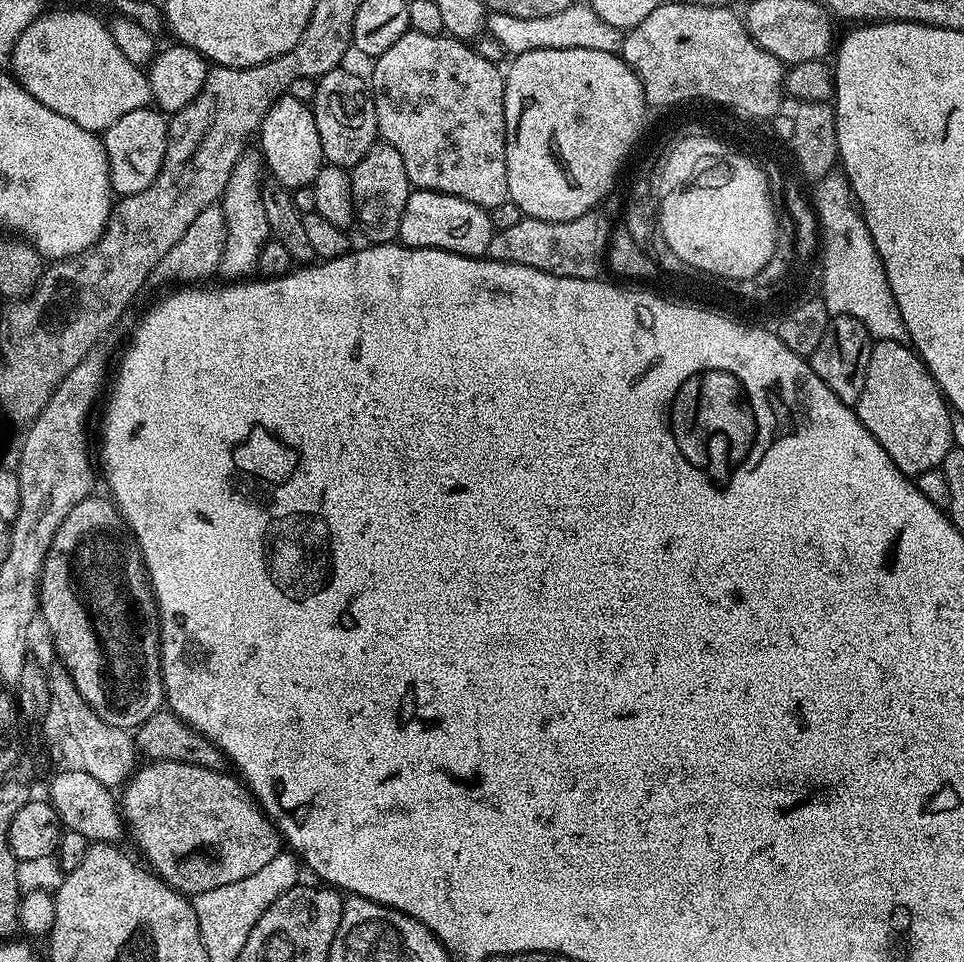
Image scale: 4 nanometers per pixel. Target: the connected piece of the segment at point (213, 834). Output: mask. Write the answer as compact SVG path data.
M157 760L145 765L123 785L122 815L127 831L130 836L132 832L137 846L149 860L151 871L177 892L195 894L239 882L257 873L282 851L282 833L264 813L243 779L227 776L224 770L180 764L176 760Z

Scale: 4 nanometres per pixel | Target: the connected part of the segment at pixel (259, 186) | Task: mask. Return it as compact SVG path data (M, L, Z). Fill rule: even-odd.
M245 150L238 158L234 170L230 170L230 182L226 182L226 190L222 197L224 248L218 272L221 277L229 276L228 280L232 282L251 277L256 272L260 252L270 239L266 209L262 206L264 176L266 180L266 169L259 151Z

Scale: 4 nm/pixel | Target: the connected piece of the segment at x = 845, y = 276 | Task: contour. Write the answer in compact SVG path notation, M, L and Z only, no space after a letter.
M842 174L822 178L824 187L814 192L814 211L818 221L818 236L822 241L822 255L828 260L826 310L832 316L858 318L872 335L873 341L889 340L908 344L906 322L898 311L898 302L890 294L890 282L886 282L886 270L882 258L870 238L870 230L864 215L853 197L848 179Z

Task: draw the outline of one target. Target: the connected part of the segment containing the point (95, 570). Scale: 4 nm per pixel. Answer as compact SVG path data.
M99 494L87 496L85 500L78 502L78 506L74 506L74 510L70 510L70 514L66 514L66 522L62 522L62 526L58 526L58 534L54 534L54 542L50 542L48 557L42 566L38 612L45 616L46 623L50 626L55 659L60 664L64 663L66 676L74 682L78 694L92 707L94 714L98 714L98 718L110 722L110 726L135 730L142 722L146 722L146 718L161 711L165 698L164 679L160 669L160 611L156 605L156 595L152 592L152 582L148 578L148 568L144 565L144 559L140 553L140 544L132 535L131 528L125 524L124 517L120 515L120 511L117 510L111 499L103 500Z

